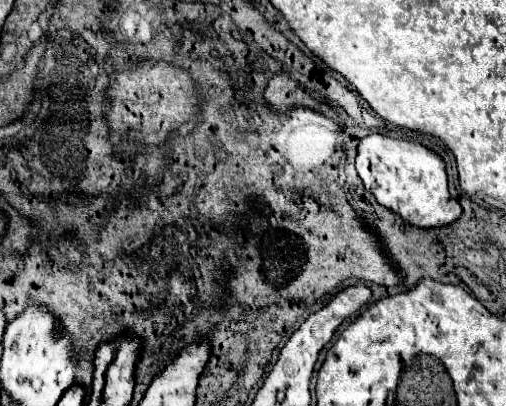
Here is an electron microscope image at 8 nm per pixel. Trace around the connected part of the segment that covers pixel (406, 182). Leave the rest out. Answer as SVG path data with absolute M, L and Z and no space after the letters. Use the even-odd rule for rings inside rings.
M369 134L359 142L355 166L365 190L373 194L381 206L417 228L449 226L463 214L461 204L449 196L443 160L417 142Z

